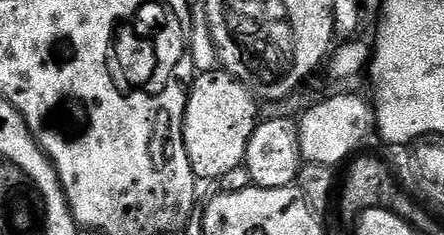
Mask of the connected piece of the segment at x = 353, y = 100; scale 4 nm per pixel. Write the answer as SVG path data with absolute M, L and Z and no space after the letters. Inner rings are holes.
M335 95L332 99L323 99L315 103L300 119L297 119L297 130L299 132L299 153L308 164L320 163L322 167L338 168L346 164L360 150L359 147L367 139L367 134L372 134L376 126L375 116L372 108L359 95Z

